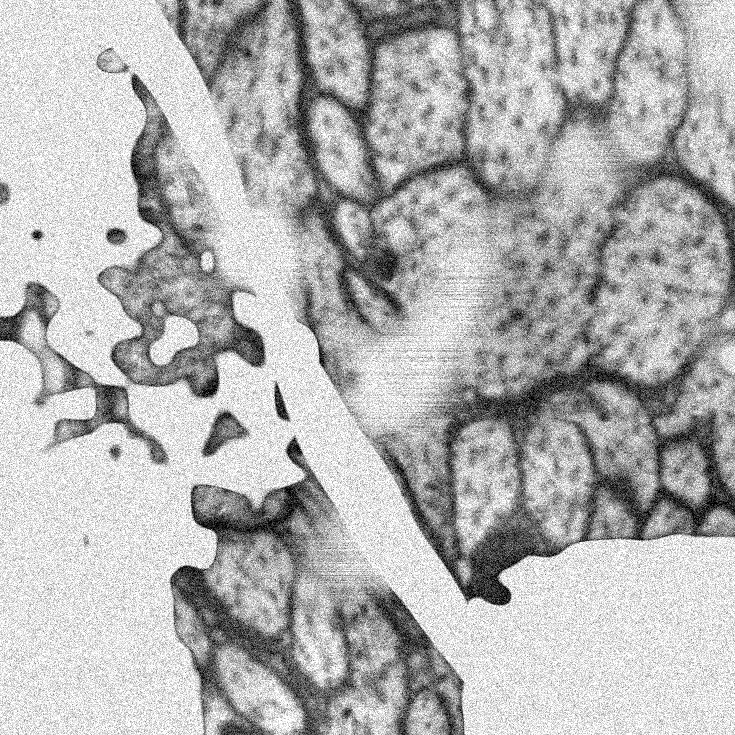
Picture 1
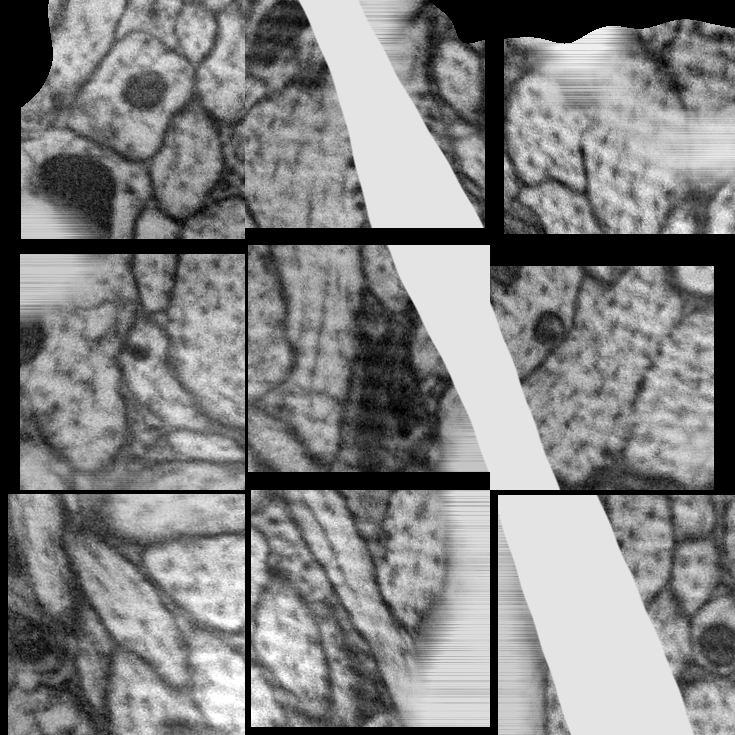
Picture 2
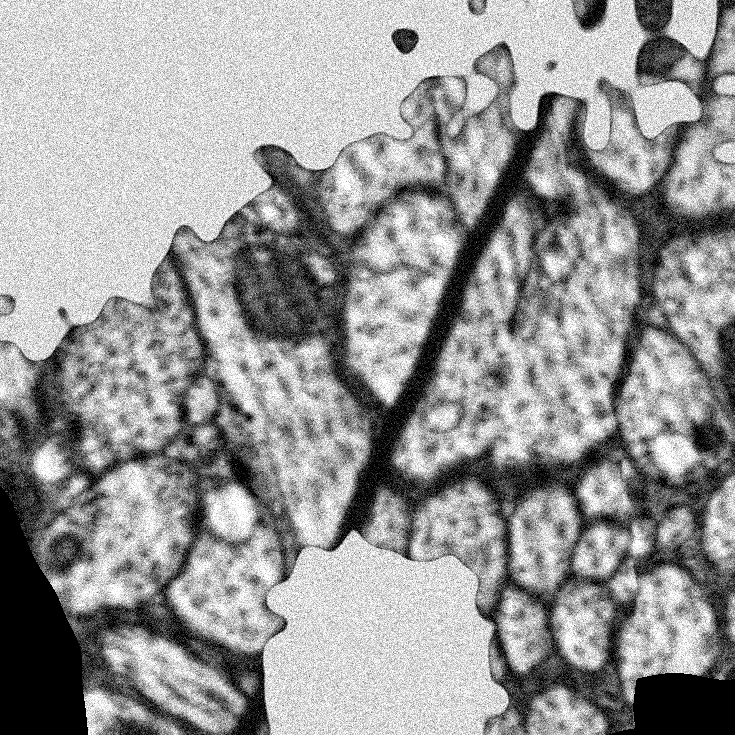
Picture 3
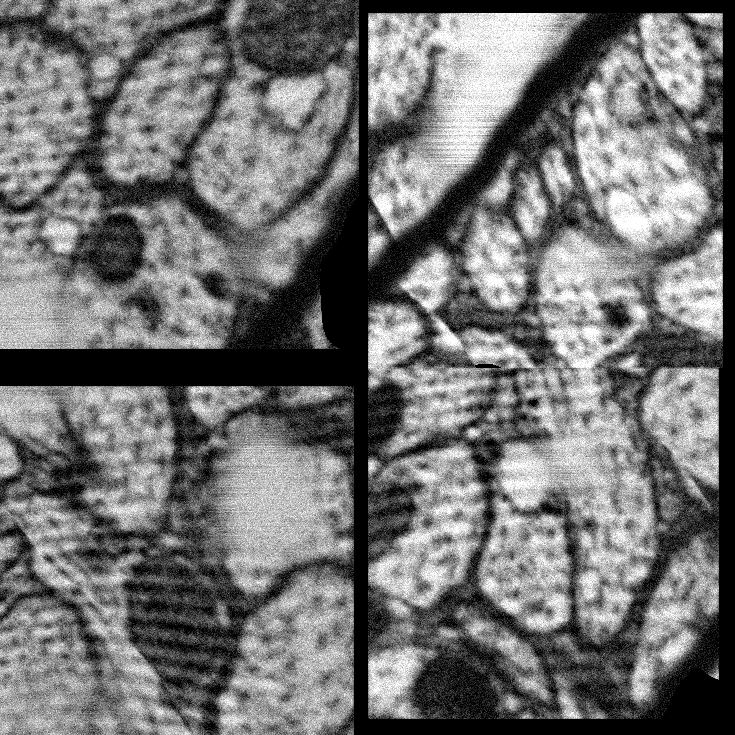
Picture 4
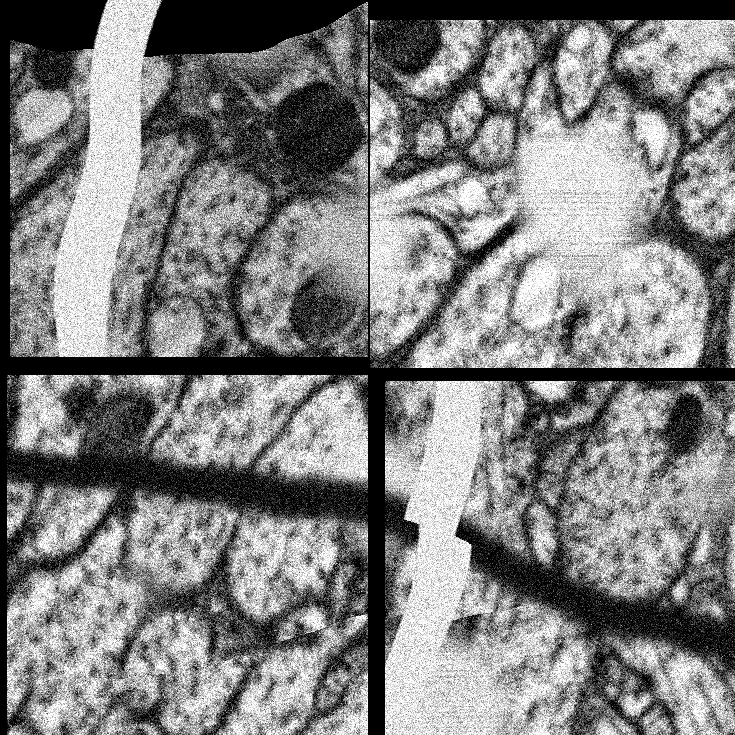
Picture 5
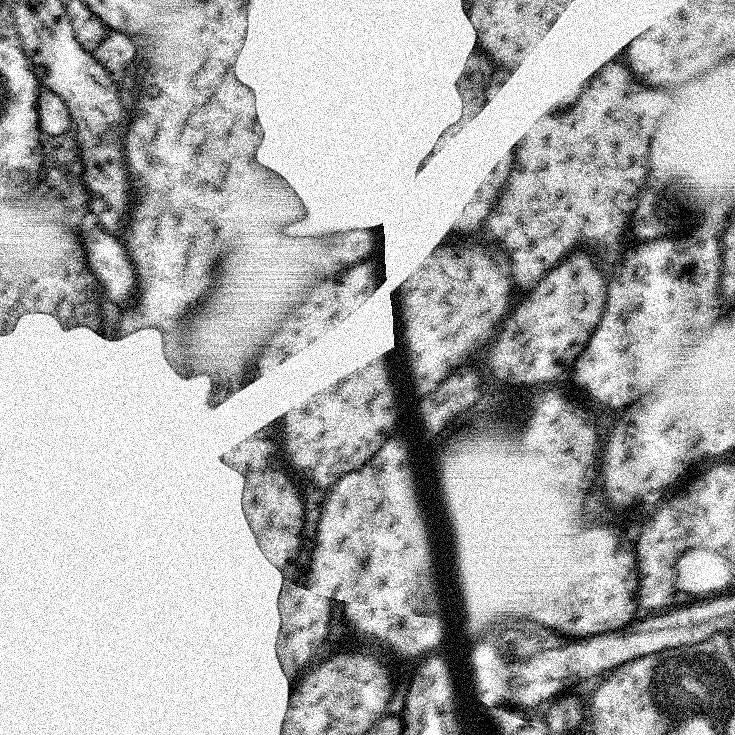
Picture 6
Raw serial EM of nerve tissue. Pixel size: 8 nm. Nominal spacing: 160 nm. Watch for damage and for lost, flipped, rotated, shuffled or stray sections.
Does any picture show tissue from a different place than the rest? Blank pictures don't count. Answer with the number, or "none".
none

